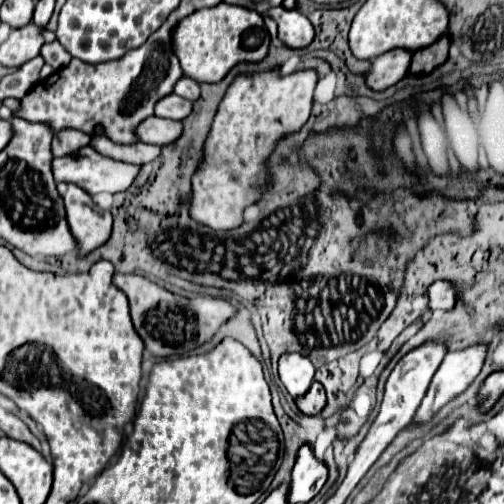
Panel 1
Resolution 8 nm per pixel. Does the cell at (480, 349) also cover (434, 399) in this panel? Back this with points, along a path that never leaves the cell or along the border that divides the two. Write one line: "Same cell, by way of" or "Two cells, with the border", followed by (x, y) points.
Same cell, by way of (452, 375)

